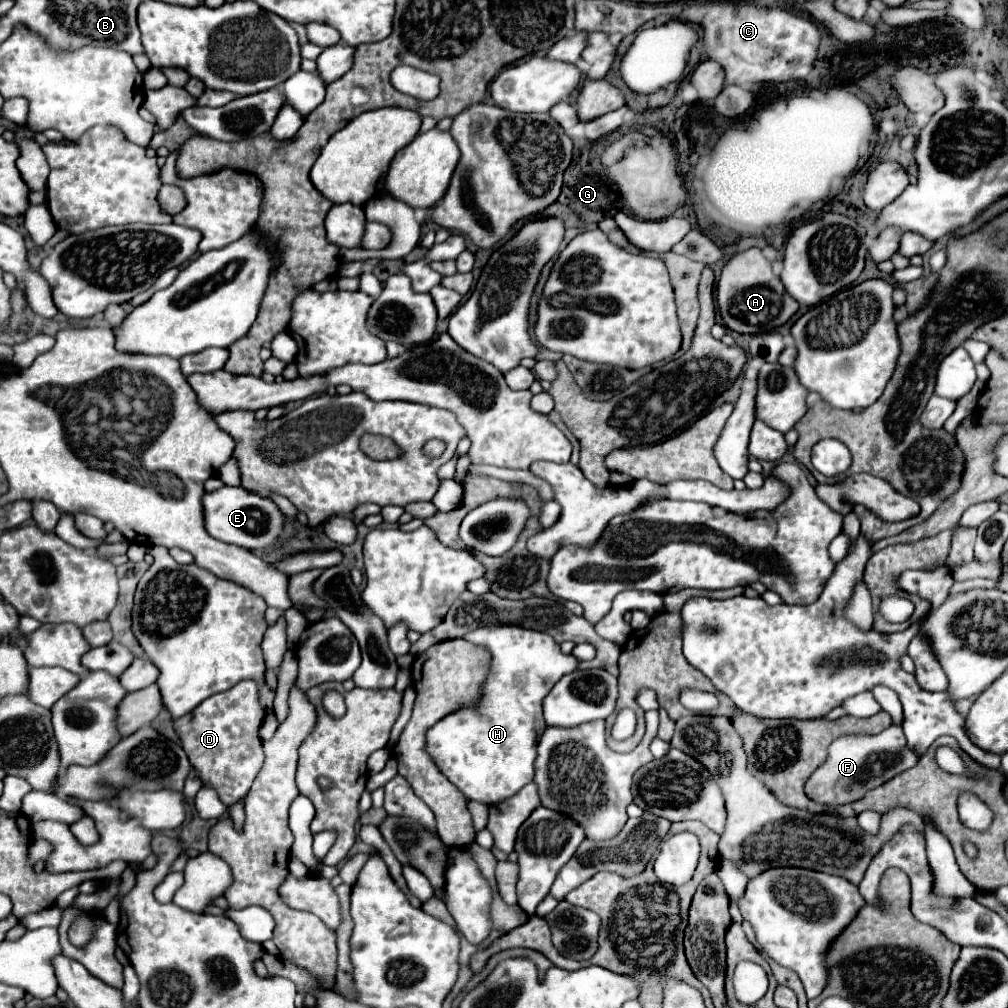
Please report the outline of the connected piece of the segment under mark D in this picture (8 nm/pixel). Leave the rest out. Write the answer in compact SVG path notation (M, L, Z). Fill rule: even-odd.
M240 680L230 690L206 698L192 714L174 722L174 730L180 736L182 748L188 754L192 768L198 772L202 786L216 790L226 806L232 806L246 796L264 762L262 740L258 736L262 720L264 710L258 704L256 682Z

